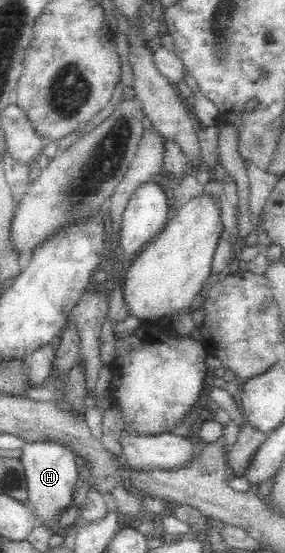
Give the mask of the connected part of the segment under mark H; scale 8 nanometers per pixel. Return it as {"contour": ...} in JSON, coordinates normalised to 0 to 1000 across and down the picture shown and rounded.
{"contour":[[[91,801],[74,810],[67,826],[88,852],[88,875],[116,949],[161,957],[161,964],[196,966],[214,960],[211,935],[239,917],[256,913],[263,870],[277,859],[267,839],[267,819],[200,801]]]}

